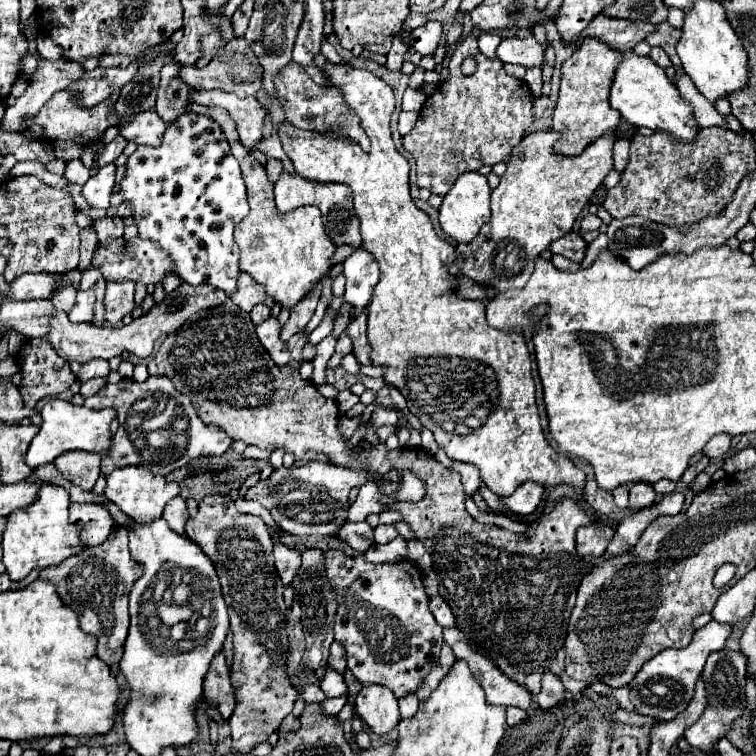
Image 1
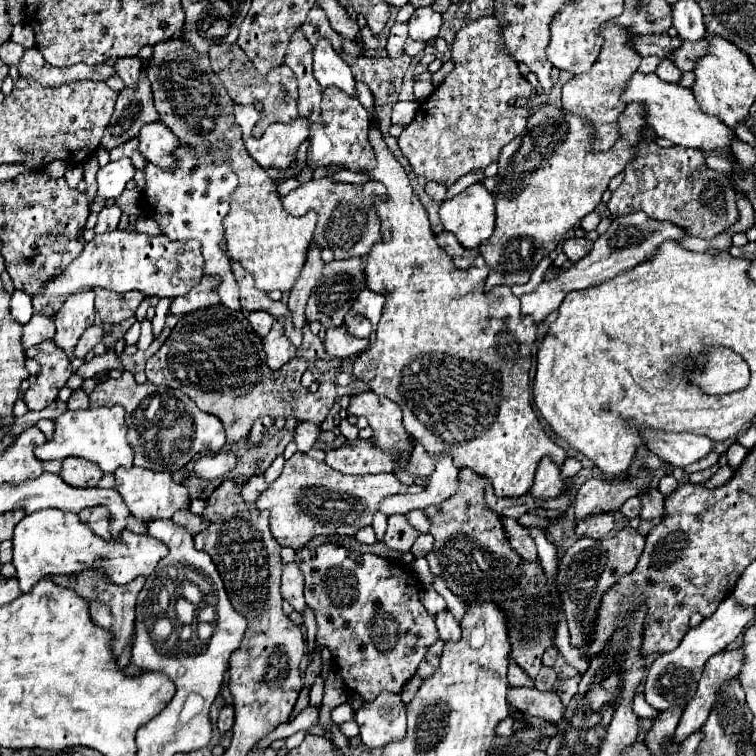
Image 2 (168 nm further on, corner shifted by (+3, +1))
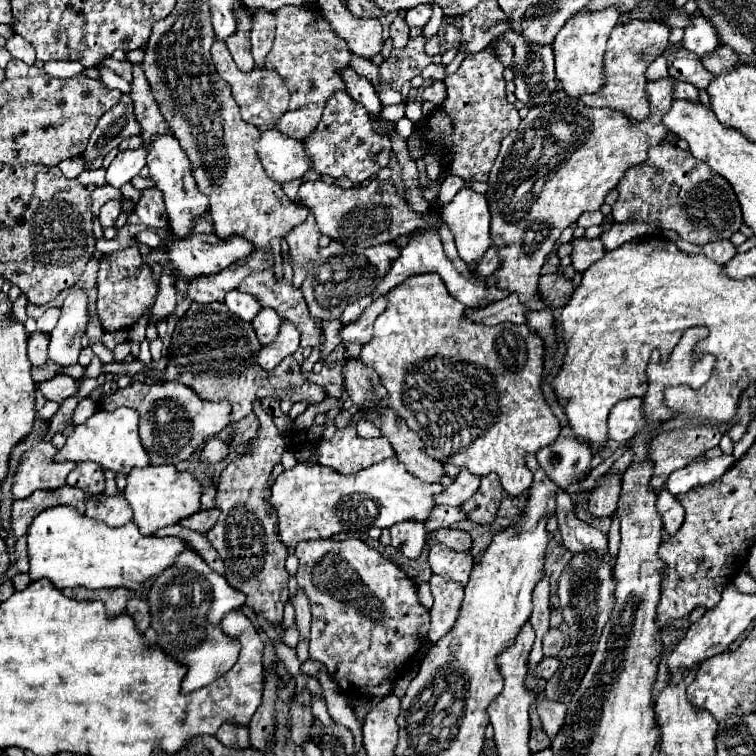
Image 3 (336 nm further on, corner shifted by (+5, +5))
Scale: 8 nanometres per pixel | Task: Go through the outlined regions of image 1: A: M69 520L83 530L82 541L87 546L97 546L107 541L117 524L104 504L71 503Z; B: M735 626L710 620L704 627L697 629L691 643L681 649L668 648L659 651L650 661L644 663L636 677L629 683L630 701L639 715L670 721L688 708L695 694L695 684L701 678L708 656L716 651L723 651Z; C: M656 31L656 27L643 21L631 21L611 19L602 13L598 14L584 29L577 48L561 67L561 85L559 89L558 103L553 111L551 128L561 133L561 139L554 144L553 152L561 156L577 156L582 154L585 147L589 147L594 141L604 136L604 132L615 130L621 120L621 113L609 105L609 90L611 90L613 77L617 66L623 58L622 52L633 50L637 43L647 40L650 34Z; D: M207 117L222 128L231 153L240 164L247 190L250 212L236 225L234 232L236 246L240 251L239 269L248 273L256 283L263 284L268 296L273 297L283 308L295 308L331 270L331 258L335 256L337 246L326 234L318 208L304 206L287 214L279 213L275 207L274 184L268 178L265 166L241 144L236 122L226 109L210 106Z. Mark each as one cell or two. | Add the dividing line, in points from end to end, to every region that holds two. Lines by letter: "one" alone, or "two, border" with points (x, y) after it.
A: one
B: one
C: two, border (578, 46), (585, 38), (595, 36), (621, 52)
D: one

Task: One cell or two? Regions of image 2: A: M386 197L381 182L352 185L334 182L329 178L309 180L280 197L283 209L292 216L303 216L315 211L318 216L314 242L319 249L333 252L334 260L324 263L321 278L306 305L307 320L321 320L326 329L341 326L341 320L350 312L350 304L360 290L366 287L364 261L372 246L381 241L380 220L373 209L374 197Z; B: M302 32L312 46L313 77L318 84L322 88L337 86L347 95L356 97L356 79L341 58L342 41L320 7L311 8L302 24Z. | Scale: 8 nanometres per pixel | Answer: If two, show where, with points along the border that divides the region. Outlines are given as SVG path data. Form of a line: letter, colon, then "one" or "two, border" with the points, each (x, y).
A: two, border (364, 258), (349, 258), (334, 259)
B: two, border (313, 47), (317, 40), (324, 36), (340, 54)

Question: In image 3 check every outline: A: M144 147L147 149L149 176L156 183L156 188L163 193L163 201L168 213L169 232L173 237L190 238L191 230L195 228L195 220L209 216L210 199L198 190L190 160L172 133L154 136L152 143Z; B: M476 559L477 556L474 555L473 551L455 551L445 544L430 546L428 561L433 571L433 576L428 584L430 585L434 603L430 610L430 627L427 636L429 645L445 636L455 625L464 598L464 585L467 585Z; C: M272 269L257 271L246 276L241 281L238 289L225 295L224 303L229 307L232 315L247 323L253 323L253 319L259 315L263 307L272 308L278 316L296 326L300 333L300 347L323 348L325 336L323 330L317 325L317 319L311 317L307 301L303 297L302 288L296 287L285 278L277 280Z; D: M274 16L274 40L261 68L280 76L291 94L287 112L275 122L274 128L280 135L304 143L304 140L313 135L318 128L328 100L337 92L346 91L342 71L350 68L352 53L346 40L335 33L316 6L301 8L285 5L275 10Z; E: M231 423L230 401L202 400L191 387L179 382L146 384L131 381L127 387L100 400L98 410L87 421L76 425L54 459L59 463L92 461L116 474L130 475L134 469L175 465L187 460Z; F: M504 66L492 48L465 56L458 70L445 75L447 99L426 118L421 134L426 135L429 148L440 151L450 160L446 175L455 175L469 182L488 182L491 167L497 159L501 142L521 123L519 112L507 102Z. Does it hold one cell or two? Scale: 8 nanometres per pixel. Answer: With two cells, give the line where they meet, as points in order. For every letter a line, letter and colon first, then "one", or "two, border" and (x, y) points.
A: one
B: two, border (433, 574), (440, 574), (463, 585)
C: two, border (237, 289), (252, 295), (263, 306)
D: one
E: two, border (99, 408), (113, 410), (128, 406), (139, 414), (138, 434), (151, 464)
F: one

